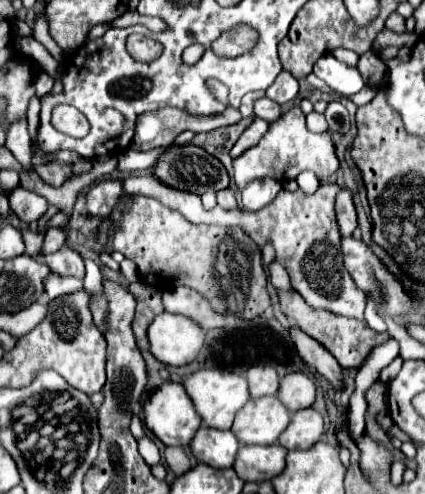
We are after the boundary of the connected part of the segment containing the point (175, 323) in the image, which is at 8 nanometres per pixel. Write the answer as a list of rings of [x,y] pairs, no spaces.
[[[161,313],[147,329],[149,353],[163,365],[191,363],[203,347],[203,329],[189,317]]]

